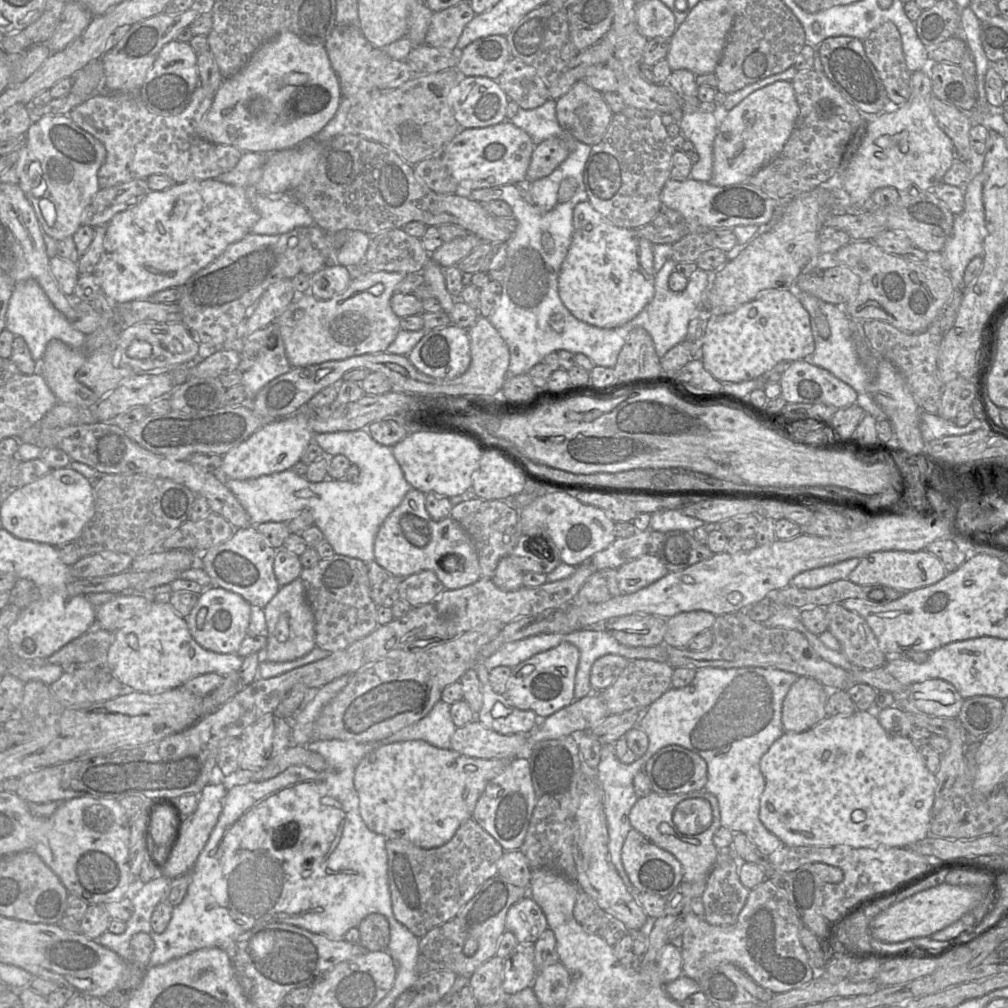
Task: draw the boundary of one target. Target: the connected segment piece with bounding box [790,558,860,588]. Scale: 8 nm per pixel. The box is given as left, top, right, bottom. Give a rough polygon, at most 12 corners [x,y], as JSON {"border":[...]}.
{"border":[[860,558],[804,571],[790,585],[817,588],[846,579]]}

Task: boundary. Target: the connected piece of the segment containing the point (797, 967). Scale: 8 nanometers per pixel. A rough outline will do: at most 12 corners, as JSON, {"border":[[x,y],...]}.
{"border":[[765,879],[737,921],[684,918],[683,974],[721,963],[774,994],[817,973],[787,893]]}

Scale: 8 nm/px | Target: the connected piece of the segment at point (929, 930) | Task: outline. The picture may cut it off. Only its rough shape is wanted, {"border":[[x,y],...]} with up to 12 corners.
{"border":[[942,883],[879,913],[871,935],[925,938],[981,903],[983,892]]}

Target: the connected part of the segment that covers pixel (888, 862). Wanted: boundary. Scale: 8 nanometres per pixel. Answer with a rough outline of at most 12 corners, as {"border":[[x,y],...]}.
{"border":[[788,846],[769,854],[792,872],[825,863],[843,872],[824,884],[821,915],[927,869],[904,847]]}

